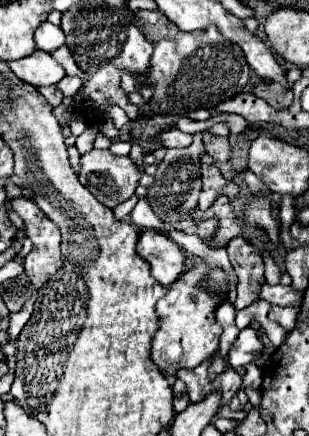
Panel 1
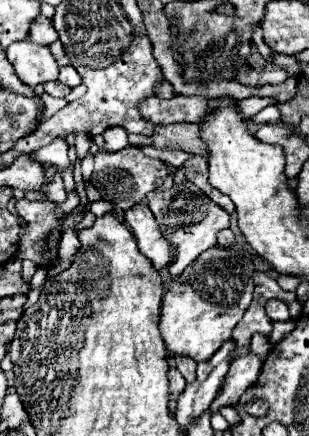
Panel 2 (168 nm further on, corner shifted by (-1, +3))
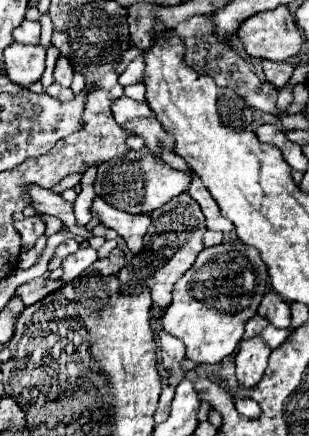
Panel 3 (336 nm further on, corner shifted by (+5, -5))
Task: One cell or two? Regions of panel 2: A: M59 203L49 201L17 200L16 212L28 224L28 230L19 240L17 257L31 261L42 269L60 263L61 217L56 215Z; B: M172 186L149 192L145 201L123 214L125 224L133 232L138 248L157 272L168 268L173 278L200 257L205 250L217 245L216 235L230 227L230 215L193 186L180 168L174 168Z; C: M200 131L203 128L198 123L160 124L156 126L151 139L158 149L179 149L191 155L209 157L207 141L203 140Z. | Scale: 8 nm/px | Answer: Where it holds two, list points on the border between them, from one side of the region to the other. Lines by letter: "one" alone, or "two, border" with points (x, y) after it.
A: one
B: two, border (143, 202), (173, 251), (168, 267)
C: one

